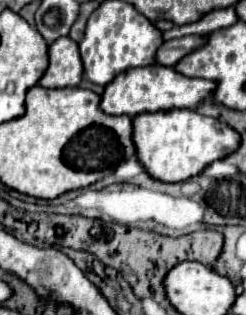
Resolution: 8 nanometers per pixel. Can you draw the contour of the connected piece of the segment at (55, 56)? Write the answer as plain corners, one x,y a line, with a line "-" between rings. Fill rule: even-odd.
60,37
48,45
50,65
38,81
40,87
76,87
82,79
82,61
78,53
78,43
70,37

